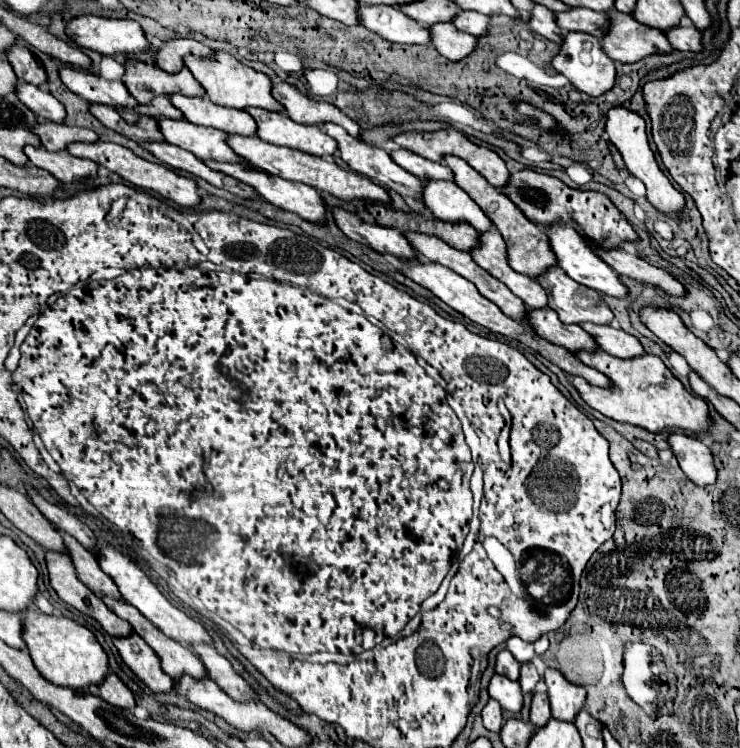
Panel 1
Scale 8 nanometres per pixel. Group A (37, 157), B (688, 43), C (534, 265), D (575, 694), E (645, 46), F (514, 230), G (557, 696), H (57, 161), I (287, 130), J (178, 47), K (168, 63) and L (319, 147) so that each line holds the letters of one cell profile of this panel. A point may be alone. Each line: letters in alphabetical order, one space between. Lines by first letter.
A H
B
C F
D G
E
I L
J K

